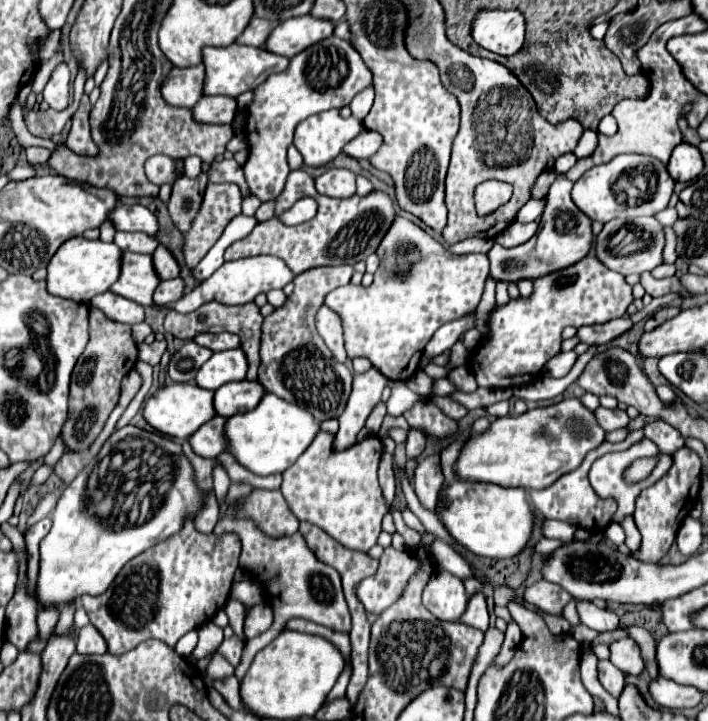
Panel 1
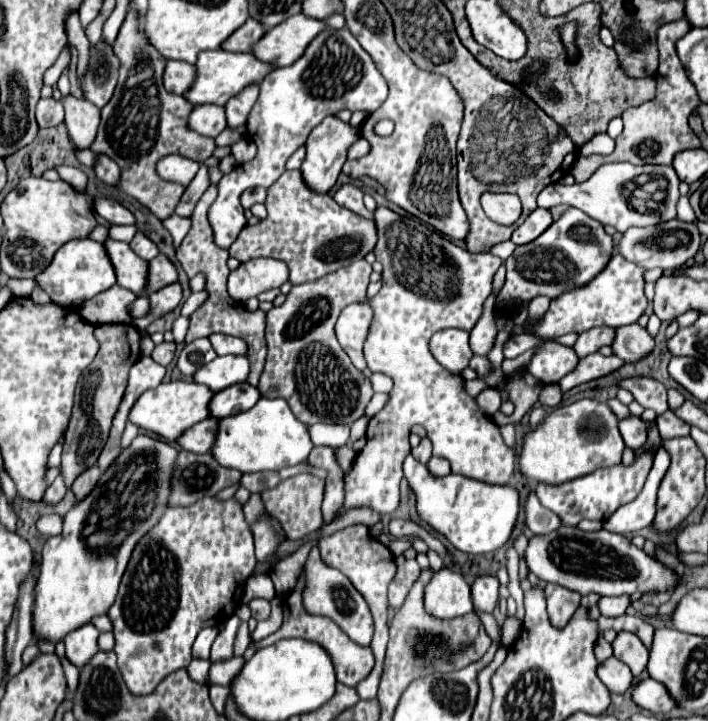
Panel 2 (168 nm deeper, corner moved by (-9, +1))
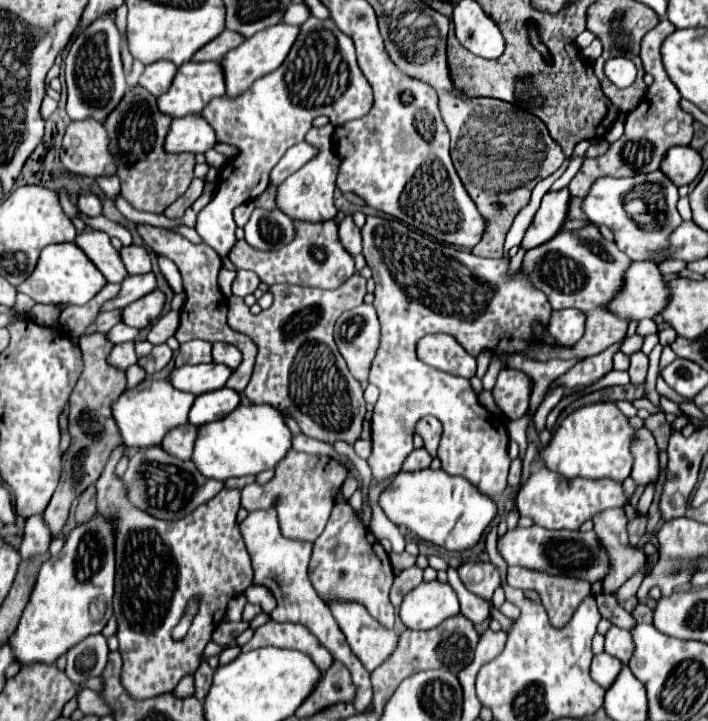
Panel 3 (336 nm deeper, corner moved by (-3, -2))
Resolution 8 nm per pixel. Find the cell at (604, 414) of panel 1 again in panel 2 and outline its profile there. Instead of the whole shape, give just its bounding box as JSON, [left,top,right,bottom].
[619,416,647,452]

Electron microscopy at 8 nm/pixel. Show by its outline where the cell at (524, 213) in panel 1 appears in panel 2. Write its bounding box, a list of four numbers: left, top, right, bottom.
[537,162,679,232]

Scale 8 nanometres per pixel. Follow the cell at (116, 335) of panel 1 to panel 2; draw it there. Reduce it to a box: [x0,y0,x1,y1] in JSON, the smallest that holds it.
[61,324,141,488]

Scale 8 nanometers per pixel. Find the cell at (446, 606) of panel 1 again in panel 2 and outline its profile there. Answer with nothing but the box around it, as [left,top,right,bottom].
[425,568,473,618]

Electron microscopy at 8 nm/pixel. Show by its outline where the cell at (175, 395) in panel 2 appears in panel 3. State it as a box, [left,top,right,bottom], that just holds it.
[113,379,195,447]

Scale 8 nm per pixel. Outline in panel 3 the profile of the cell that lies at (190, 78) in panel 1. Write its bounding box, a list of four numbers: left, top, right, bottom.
[139,61,177,97]

